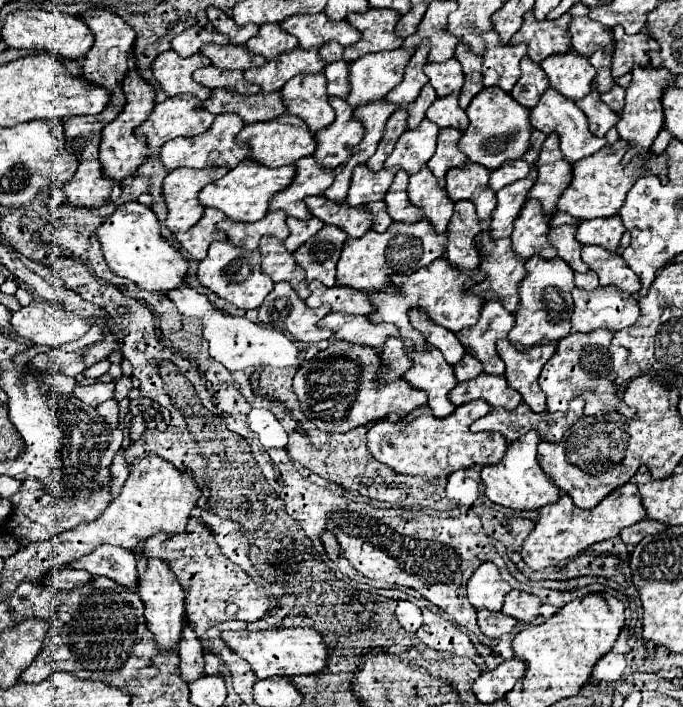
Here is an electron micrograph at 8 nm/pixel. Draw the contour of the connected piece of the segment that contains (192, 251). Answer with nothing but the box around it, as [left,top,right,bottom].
[174,208,226,260]

